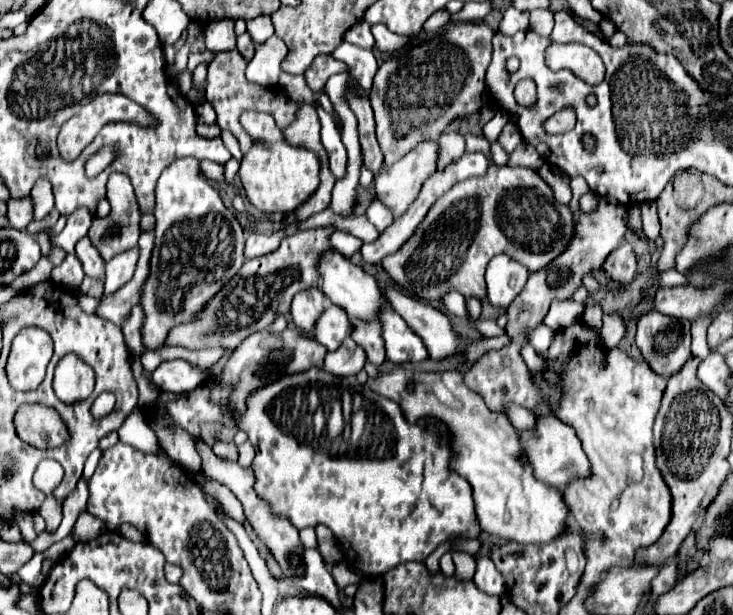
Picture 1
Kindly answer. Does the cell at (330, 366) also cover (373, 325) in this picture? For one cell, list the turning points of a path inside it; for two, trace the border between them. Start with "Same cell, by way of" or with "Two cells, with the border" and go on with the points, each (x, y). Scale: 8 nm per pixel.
Two cells, with the border (350, 337), (352, 337), (352, 340), (356, 342), (356, 344), (359, 344), (364, 349), (364, 352), (367, 356), (367, 361)

